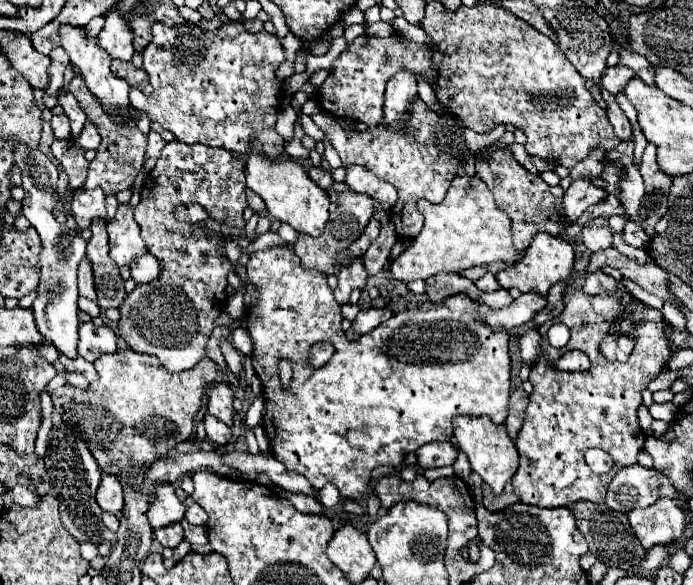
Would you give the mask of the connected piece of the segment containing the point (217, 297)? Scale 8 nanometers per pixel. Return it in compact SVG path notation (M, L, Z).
M171 141L163 147L157 165L141 187L141 201L135 207L141 237L147 243L147 251L159 261L161 273L153 283L135 287L119 309L119 335L133 351L159 357L171 371L191 369L207 357L207 341L215 319L225 309L227 277L233 271L247 281L247 273L245 267L231 263L229 257L219 253L227 243L223 233L207 231L205 225L181 223L173 213L179 205L197 203L209 213L209 219L229 227L245 227L245 189L245 165L235 153L181 141Z

